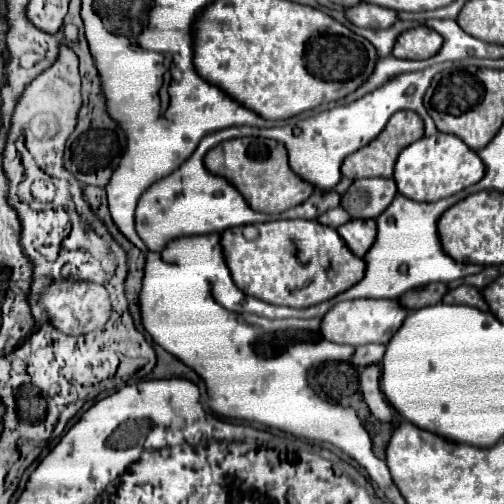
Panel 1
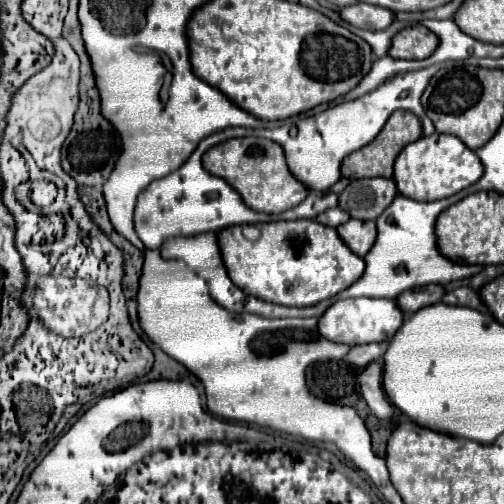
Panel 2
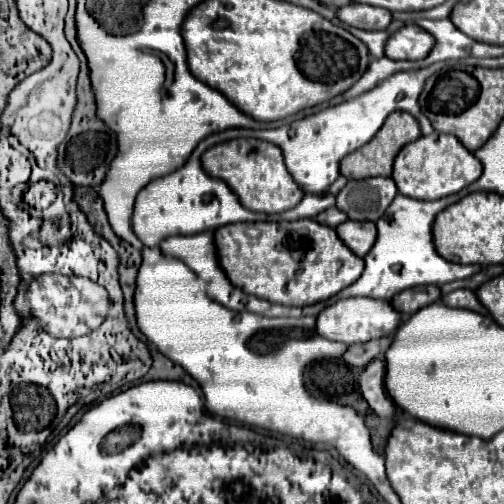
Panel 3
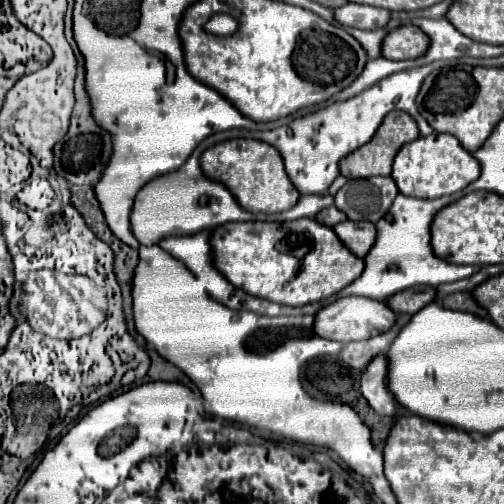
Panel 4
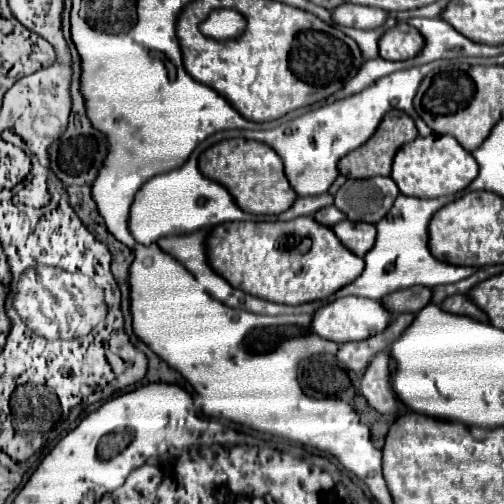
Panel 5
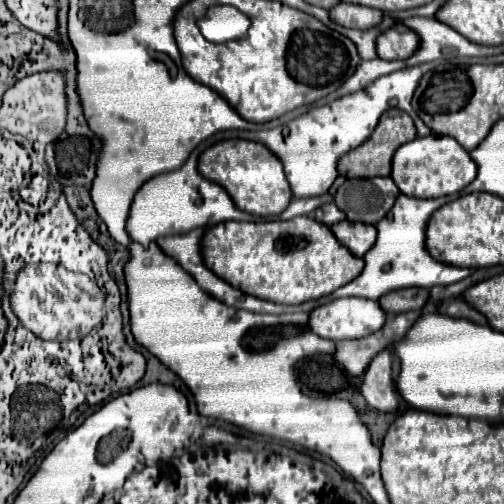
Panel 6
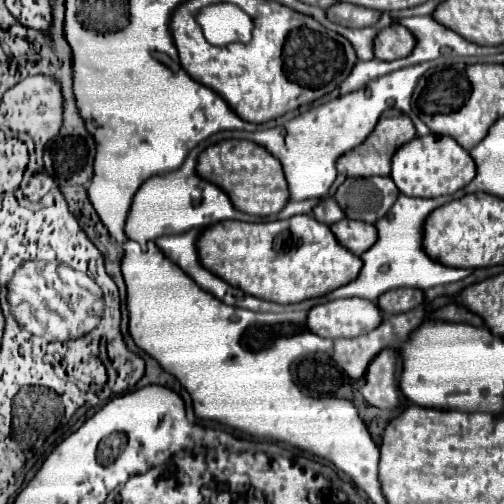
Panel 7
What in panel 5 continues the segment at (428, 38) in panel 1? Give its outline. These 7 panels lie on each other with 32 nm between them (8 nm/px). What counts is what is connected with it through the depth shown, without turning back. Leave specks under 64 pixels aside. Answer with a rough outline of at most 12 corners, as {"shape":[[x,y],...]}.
{"shape":[[398,24],[380,38],[380,56],[408,60],[426,40],[410,24]]}

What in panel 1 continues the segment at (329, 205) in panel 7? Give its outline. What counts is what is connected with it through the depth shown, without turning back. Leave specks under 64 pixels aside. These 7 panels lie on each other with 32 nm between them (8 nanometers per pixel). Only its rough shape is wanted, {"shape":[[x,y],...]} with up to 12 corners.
{"shape":[[344,208],[324,212],[318,222],[338,228],[350,220]]}

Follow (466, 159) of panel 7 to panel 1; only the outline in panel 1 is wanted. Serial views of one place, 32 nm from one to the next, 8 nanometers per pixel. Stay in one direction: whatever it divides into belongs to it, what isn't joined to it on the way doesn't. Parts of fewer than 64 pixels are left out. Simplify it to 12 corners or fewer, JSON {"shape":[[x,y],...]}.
{"shape":[[438,132],[400,152],[398,192],[436,202],[486,168],[458,136]]}

